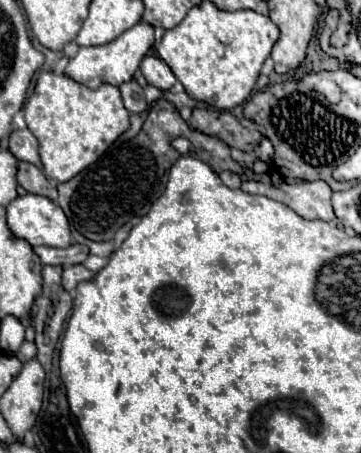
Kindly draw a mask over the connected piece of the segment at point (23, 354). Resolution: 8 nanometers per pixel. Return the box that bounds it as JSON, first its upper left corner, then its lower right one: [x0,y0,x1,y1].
[16,340,37,362]

